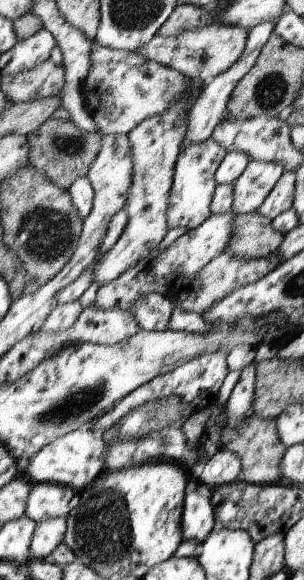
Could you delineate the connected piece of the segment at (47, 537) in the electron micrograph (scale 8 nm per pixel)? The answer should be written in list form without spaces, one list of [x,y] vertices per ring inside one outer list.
[[[66,517],[45,520],[44,523],[36,522],[31,541],[31,557],[35,560],[50,560],[53,550],[64,541]]]

